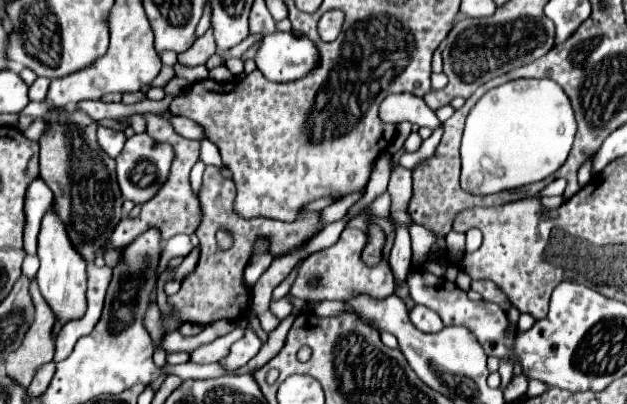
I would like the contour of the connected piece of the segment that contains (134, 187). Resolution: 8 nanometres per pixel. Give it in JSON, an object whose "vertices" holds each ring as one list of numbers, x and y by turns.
{"vertices":[[147,133,133,135,127,139,121,155,117,157,117,181,125,199,141,205,147,203,161,189,163,181,167,181,167,173,173,161,173,149,167,143,157,143]]}

